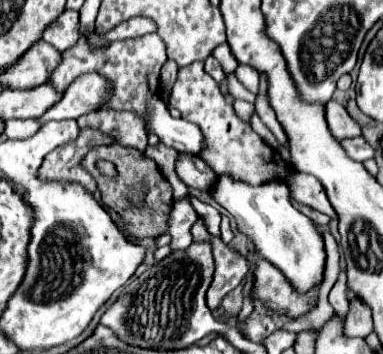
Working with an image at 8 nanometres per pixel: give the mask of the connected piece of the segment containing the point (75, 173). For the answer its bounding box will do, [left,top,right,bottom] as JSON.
[38,129,113,193]

